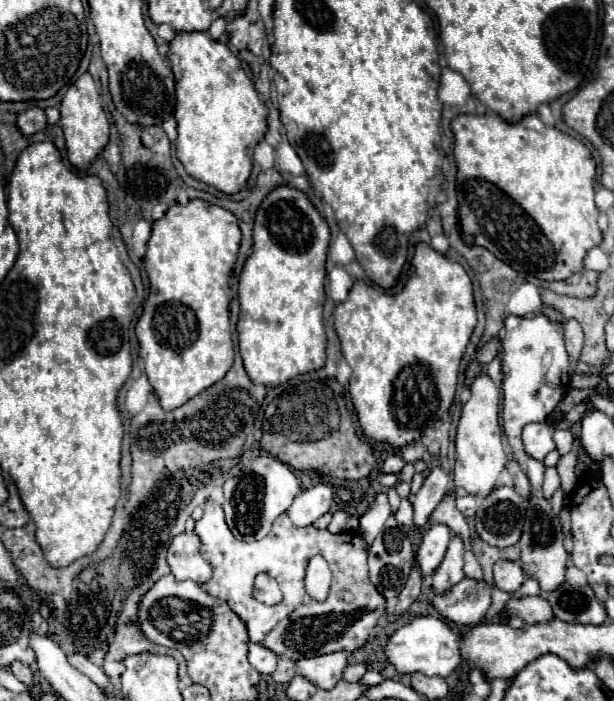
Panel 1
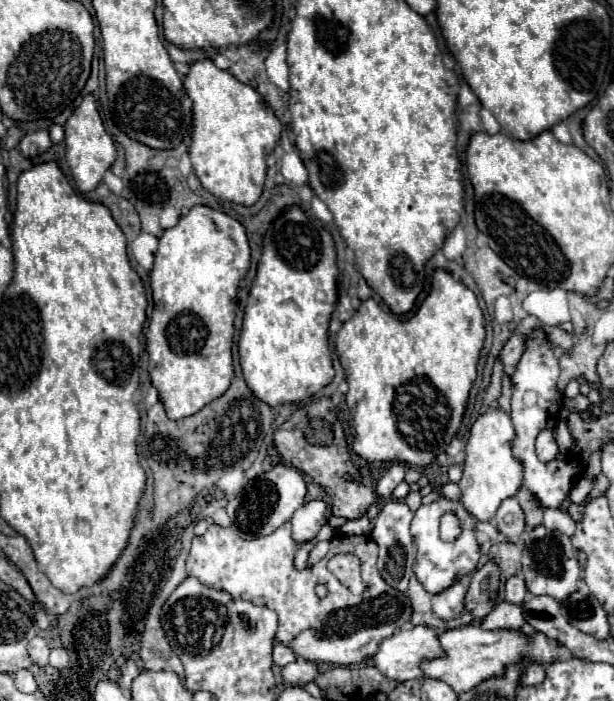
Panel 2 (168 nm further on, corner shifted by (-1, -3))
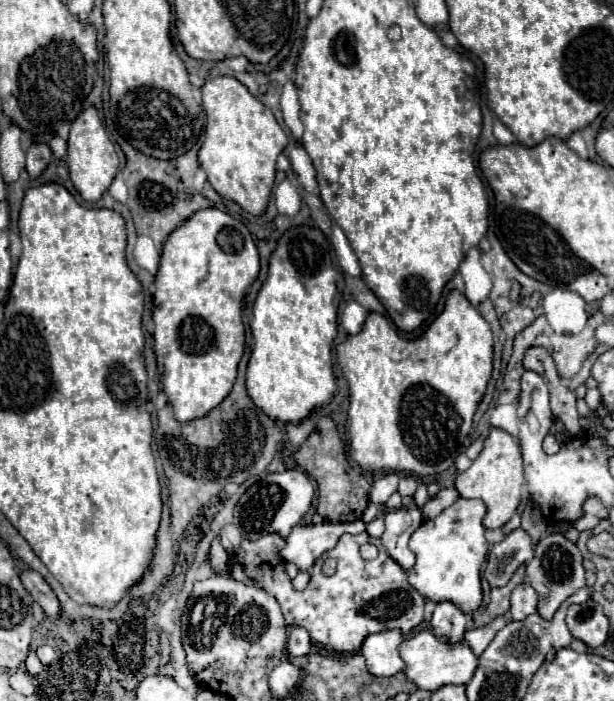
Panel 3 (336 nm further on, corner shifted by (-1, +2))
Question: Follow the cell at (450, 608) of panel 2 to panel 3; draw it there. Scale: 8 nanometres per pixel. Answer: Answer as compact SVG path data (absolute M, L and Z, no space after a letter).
M439 601L433 611L431 625L433 625L433 633L441 641L459 643L467 627L467 615L461 609L457 609L457 605L453 605L451 601Z

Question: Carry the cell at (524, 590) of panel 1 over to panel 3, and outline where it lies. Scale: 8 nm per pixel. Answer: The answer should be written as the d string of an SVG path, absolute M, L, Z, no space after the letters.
M497 615L497 617L493 617L487 625L477 627L477 629L469 629L469 631L465 633L467 645L469 645L477 655L481 655L481 653L485 651L485 647L493 641L493 637L497 635L497 631L507 625L507 621L509 621L507 615Z

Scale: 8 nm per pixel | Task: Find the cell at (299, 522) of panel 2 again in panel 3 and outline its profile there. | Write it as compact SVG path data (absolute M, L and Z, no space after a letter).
M358 519L354 522L309 523L309 525L295 525L287 537L287 545L281 551L281 557L285 561L295 563L299 569L309 569L315 559L333 549L339 537L344 533L358 534L366 530L366 524Z

